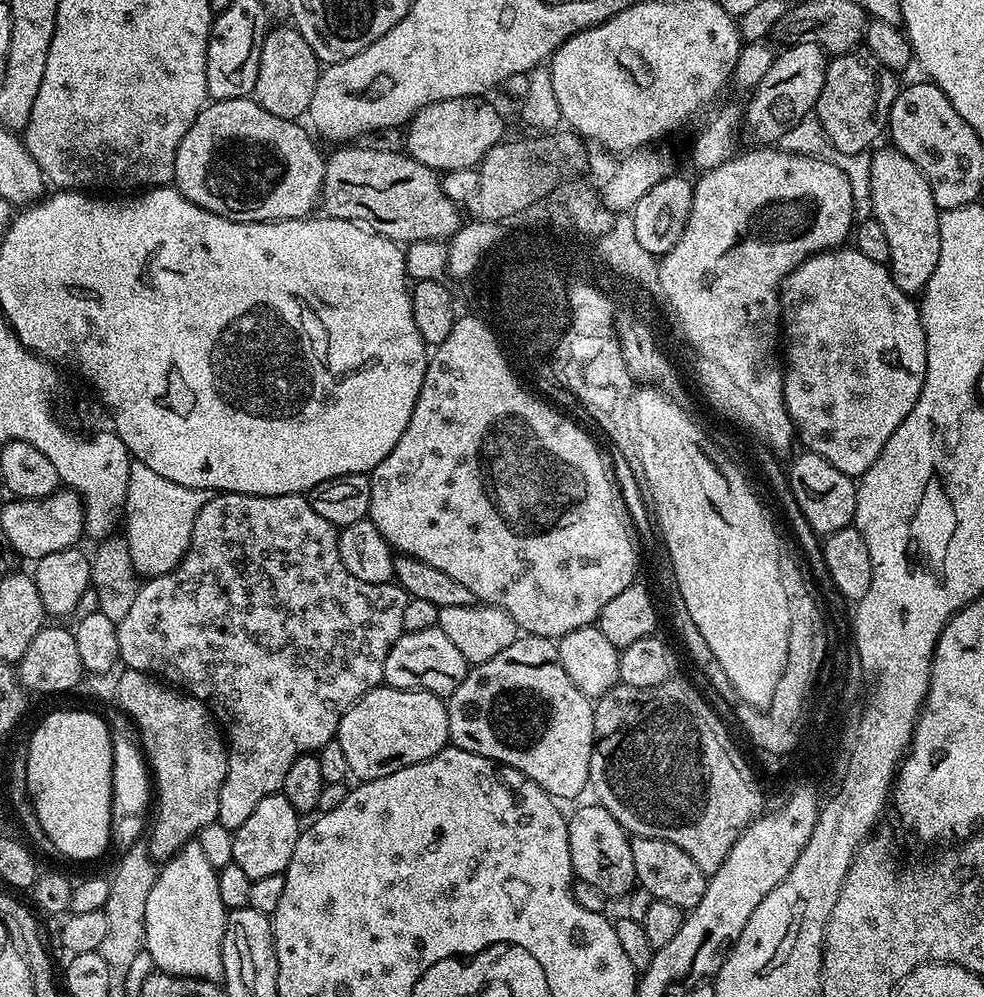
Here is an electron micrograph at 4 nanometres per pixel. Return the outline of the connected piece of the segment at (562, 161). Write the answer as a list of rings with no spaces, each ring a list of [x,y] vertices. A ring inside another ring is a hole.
[[[571,130],[560,131],[532,134],[529,140],[508,138],[484,155],[478,165],[480,181],[474,201],[475,215],[479,219],[511,221],[516,212],[534,208],[535,203],[550,194],[556,185],[581,175],[579,172],[588,164],[589,145]]]

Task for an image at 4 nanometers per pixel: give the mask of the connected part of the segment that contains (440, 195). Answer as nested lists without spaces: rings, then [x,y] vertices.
[[[342,146],[333,156],[327,157],[324,166],[324,185],[320,191],[323,215],[333,220],[350,220],[397,242],[415,240],[447,241],[462,225],[461,205],[454,203],[440,185],[435,168],[418,162],[403,151],[366,150],[359,146]]]

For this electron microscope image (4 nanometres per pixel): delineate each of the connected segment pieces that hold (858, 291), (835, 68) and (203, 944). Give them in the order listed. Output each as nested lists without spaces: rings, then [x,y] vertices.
[[[841,246],[833,248],[831,252],[819,252],[806,258],[780,283],[780,318],[786,348],[788,344],[788,360],[786,356],[784,368],[784,401],[798,431],[799,443],[801,440],[807,451],[816,452],[822,458],[826,458],[830,466],[838,466],[842,474],[853,478],[863,476],[882,454],[882,446],[886,446],[890,434],[894,434],[894,430],[898,430],[906,414],[914,410],[914,402],[918,402],[918,394],[922,394],[922,386],[926,378],[926,333],[922,326],[917,301],[894,282],[888,264],[879,264],[871,258],[866,258],[866,254],[862,254],[855,246]]]
[[[867,50],[842,52],[829,59],[826,82],[822,82],[822,94],[818,94],[814,115],[818,118],[818,122],[822,122],[822,130],[826,130],[832,147],[837,148],[844,156],[858,156],[867,153],[877,143],[875,140],[880,135],[882,137],[885,135],[888,115],[898,91],[895,78],[897,77],[894,72],[878,62],[878,59]]]
[[[189,842],[178,854],[163,861],[156,873],[154,886],[150,886],[150,898],[146,898],[146,934],[144,946],[146,956],[153,960],[155,967],[171,976],[187,976],[189,980],[219,981],[224,975],[222,962],[222,938],[226,909],[222,897],[218,895],[217,869],[206,862],[202,846],[198,842]]]

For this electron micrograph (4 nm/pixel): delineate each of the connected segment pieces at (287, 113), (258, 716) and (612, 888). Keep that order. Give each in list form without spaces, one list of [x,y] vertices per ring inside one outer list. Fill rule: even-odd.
[[[273,27],[264,37],[254,99],[278,118],[299,121],[308,111],[310,98],[314,98],[322,65],[297,28],[287,27]]]
[[[221,492],[202,506],[194,522],[188,553],[177,568],[141,583],[126,618],[117,623],[118,650],[124,668],[147,672],[208,705],[208,711],[218,721],[226,737],[228,749],[228,769],[218,798],[218,823],[235,830],[246,822],[246,818],[250,818],[254,806],[258,806],[262,798],[273,796],[283,789],[286,774],[299,756],[319,753],[322,746],[336,738],[338,726],[349,706],[357,704],[371,688],[381,687],[386,654],[390,654],[390,646],[394,646],[404,631],[402,610],[406,610],[409,599],[408,593],[395,582],[371,584],[362,582],[362,578],[354,578],[354,574],[342,566],[342,558],[338,556],[336,525],[326,522],[322,514],[314,514],[303,495],[247,496],[241,492]]]
[[[589,802],[568,820],[568,841],[573,873],[602,892],[607,898],[620,896],[636,884],[634,854],[630,854],[632,841],[624,827],[601,804]]]

